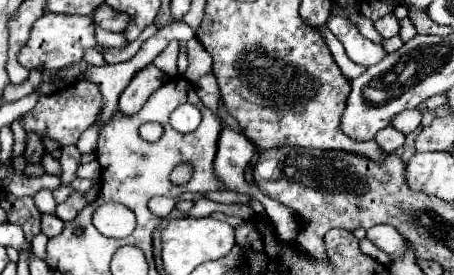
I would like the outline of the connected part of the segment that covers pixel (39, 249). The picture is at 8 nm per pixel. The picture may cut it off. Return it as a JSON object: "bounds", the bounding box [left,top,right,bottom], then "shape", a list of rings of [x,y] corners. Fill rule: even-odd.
{"bounds":[32,233,49,259],"shape":[[[39,233],[34,239],[32,240],[32,249],[33,252],[40,258],[45,259],[46,257],[46,245],[49,238],[46,237],[43,233]]]}

